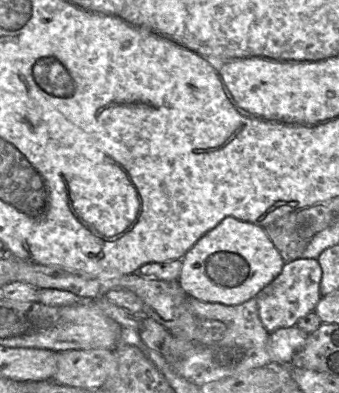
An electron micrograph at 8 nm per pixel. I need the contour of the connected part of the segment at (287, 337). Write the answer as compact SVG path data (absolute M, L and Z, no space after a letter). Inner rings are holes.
M291 326L271 332L267 344L267 351L273 363L290 364L292 357L306 343L308 334Z

